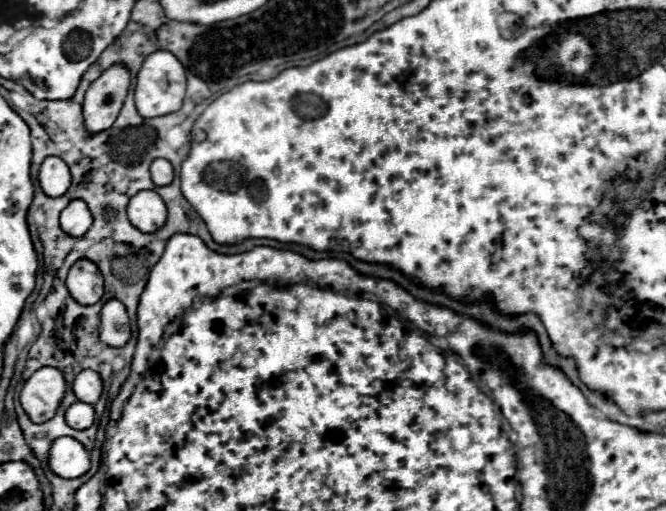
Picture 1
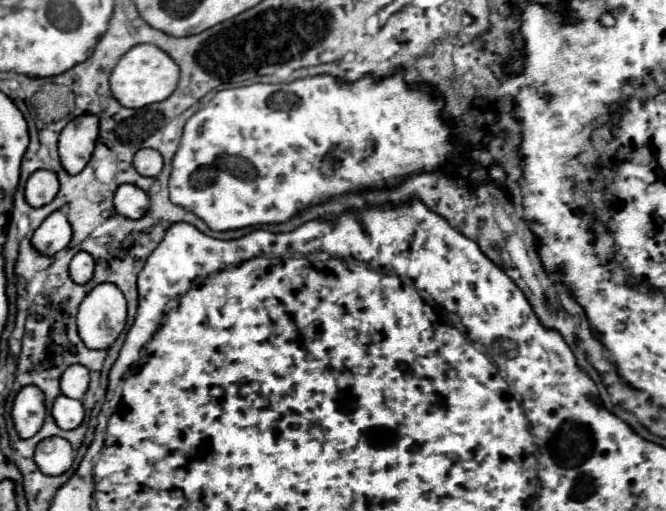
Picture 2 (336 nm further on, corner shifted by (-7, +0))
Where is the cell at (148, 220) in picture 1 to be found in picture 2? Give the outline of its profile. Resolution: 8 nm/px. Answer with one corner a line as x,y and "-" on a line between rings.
120,185
114,193
114,207
128,219
142,219
150,209
150,197
136,185

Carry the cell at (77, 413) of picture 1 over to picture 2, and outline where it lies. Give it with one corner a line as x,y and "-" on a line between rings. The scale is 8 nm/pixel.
60,395
54,401
52,415
54,415
56,423
60,425
60,429
76,429
84,421
84,405
82,405
82,401

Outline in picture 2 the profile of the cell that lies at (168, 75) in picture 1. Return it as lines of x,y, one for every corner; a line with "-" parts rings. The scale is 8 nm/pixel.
144,43
144,45
132,47
118,61
118,65
114,67
114,71
110,75
110,89
112,89
112,95
124,107
140,109
140,107
168,99
176,91
178,79
180,79
180,67
172,61
172,57
168,53
164,53
160,47

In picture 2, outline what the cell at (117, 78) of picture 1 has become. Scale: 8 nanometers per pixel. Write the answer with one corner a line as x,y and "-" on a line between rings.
80,115
74,117
60,133
58,153
64,169
68,173
80,173
92,157
94,145
100,133
100,117
98,115

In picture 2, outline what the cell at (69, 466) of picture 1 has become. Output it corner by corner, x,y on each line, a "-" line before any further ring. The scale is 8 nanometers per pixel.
48,437
38,443
34,461
44,475
62,475
74,463
74,449
62,437

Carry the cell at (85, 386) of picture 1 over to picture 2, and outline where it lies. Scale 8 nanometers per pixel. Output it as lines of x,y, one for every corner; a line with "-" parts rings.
70,365
60,379
60,389
70,399
82,399
88,391
88,383
90,383
88,369
84,369
84,365

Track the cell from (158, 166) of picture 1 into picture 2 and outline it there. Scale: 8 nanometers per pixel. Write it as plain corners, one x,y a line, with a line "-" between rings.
140,149
134,157
134,167
144,177
158,177
162,165
162,155
156,149

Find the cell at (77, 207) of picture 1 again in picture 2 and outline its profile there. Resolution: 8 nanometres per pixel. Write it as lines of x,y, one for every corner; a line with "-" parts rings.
54,211
50,217
44,219
44,223
34,231
32,243
40,253
56,255
64,247
68,247
72,239
72,225
68,217
62,211

